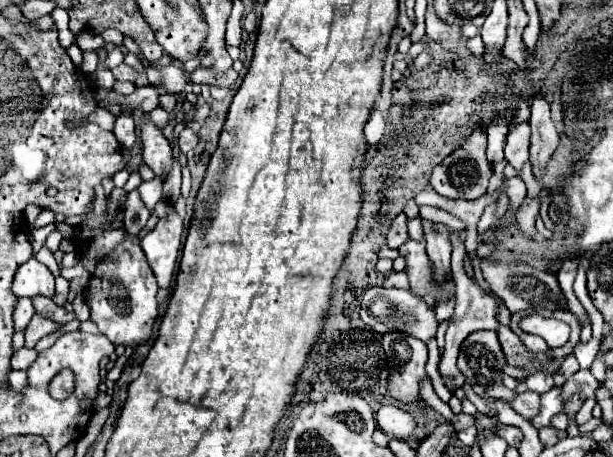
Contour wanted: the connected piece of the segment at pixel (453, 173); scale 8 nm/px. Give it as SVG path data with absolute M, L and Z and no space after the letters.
M483 129L473 131L471 137L467 137L467 141L455 149L449 157L445 157L431 173L431 181L429 185L443 197L449 199L479 199L481 195L485 195L487 191L487 183L493 175L489 161L485 159L485 149L487 149L487 135Z

